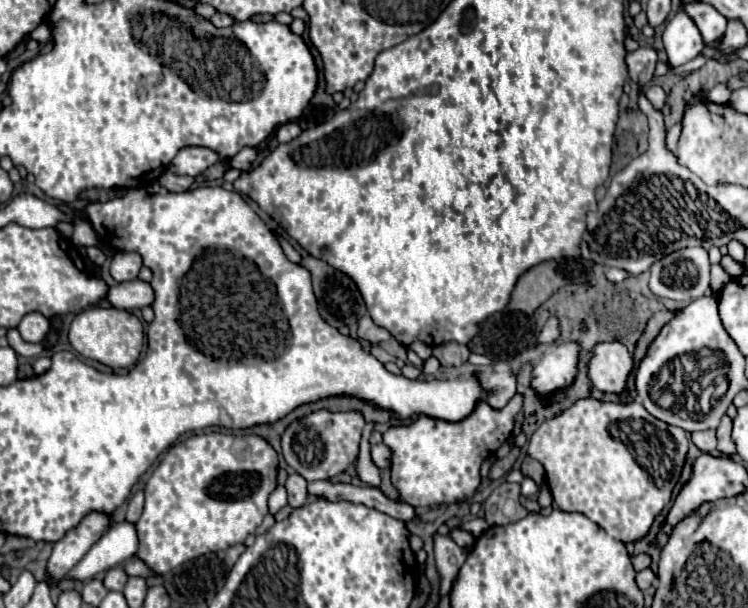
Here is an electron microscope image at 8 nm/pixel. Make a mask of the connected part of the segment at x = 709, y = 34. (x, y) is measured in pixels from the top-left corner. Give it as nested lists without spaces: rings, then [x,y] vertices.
[[[697,2],[693,6],[687,6],[689,16],[695,20],[697,28],[701,30],[705,44],[713,44],[715,38],[723,36],[725,28],[727,28],[727,18],[723,14],[719,14],[711,4],[707,2]]]

